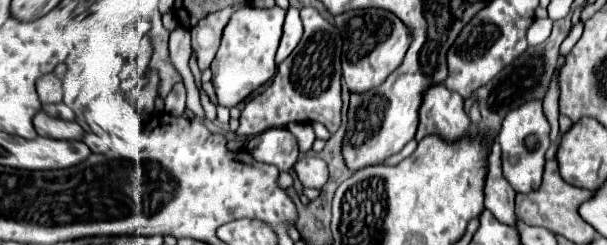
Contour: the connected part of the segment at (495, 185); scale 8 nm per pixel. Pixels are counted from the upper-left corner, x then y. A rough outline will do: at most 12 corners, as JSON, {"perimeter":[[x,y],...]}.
{"perimeter":[[500,146],[490,152],[484,208],[516,228],[516,192],[502,176]]}

